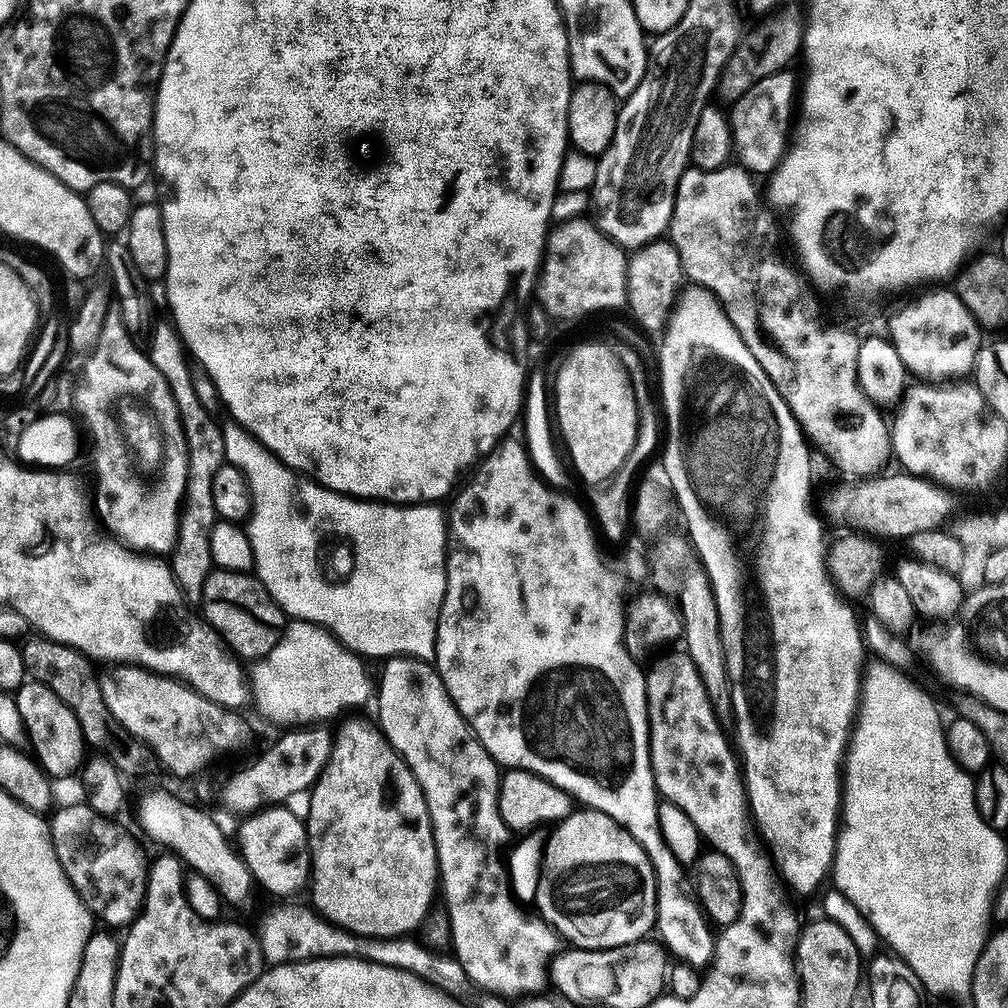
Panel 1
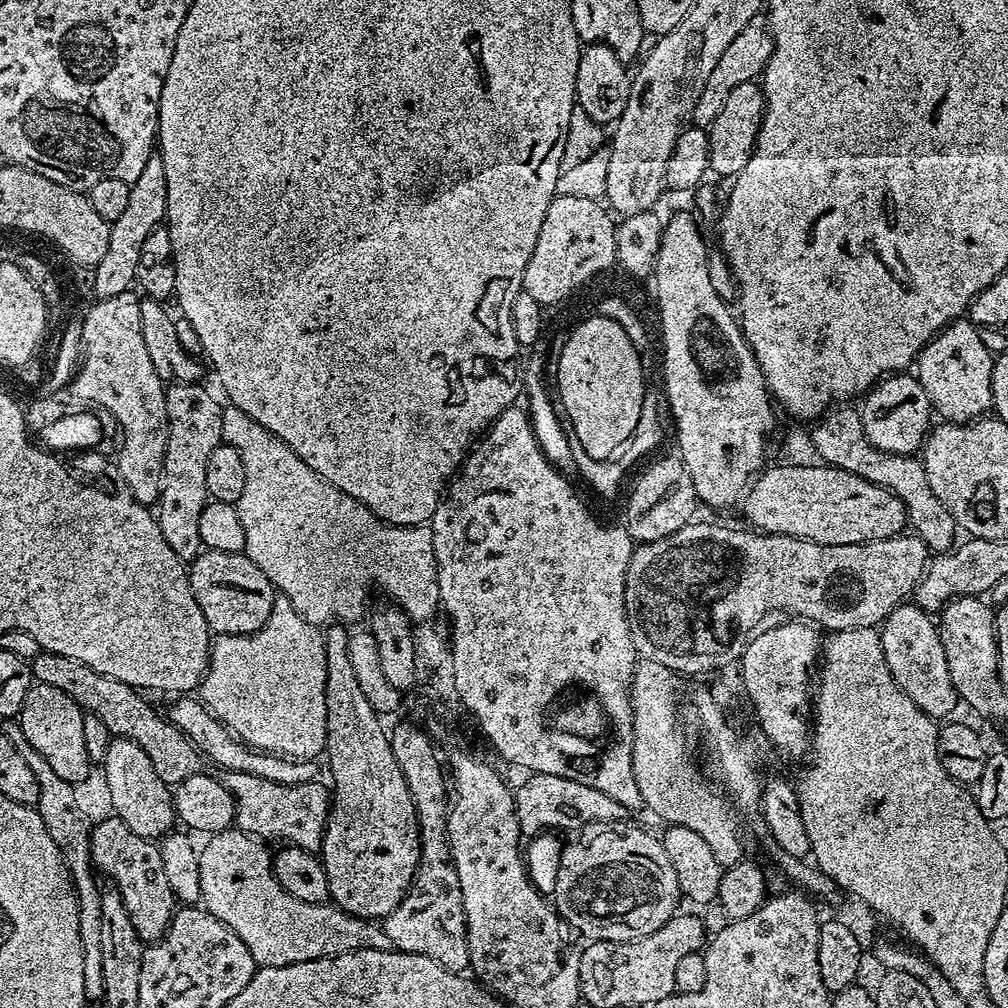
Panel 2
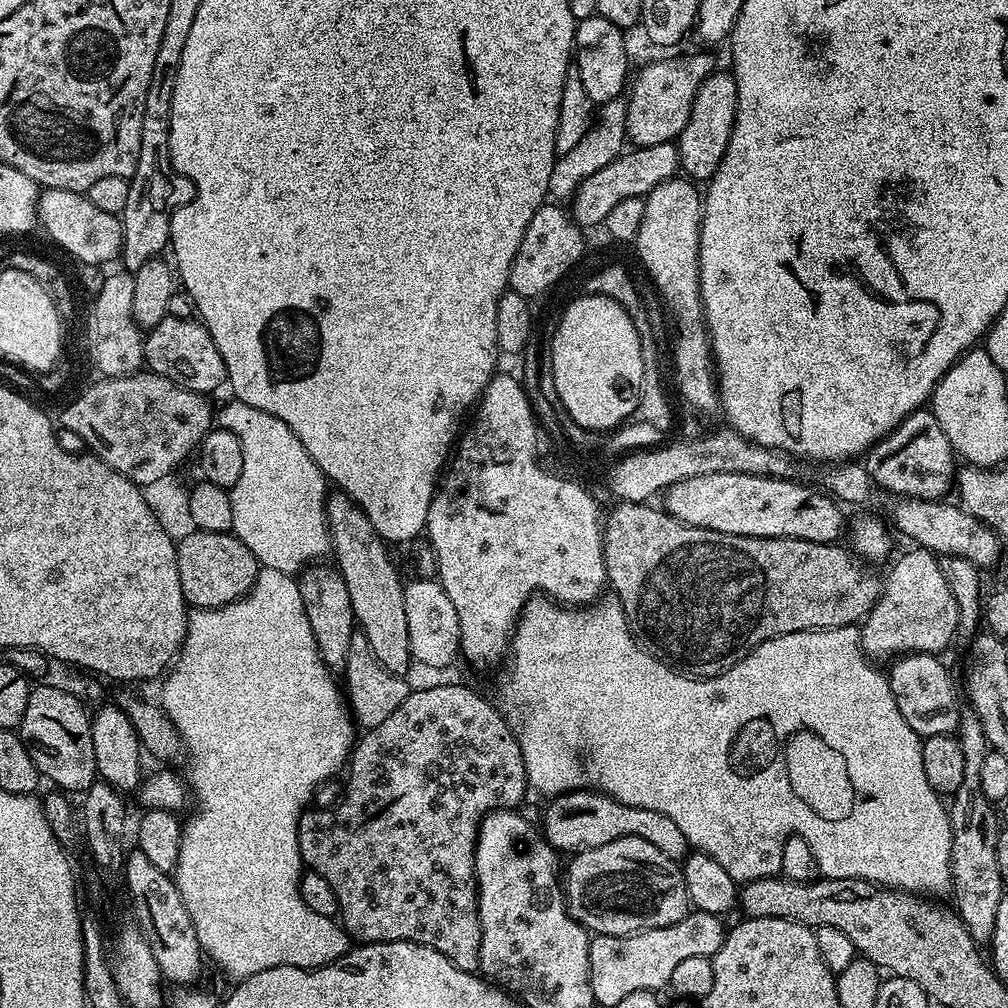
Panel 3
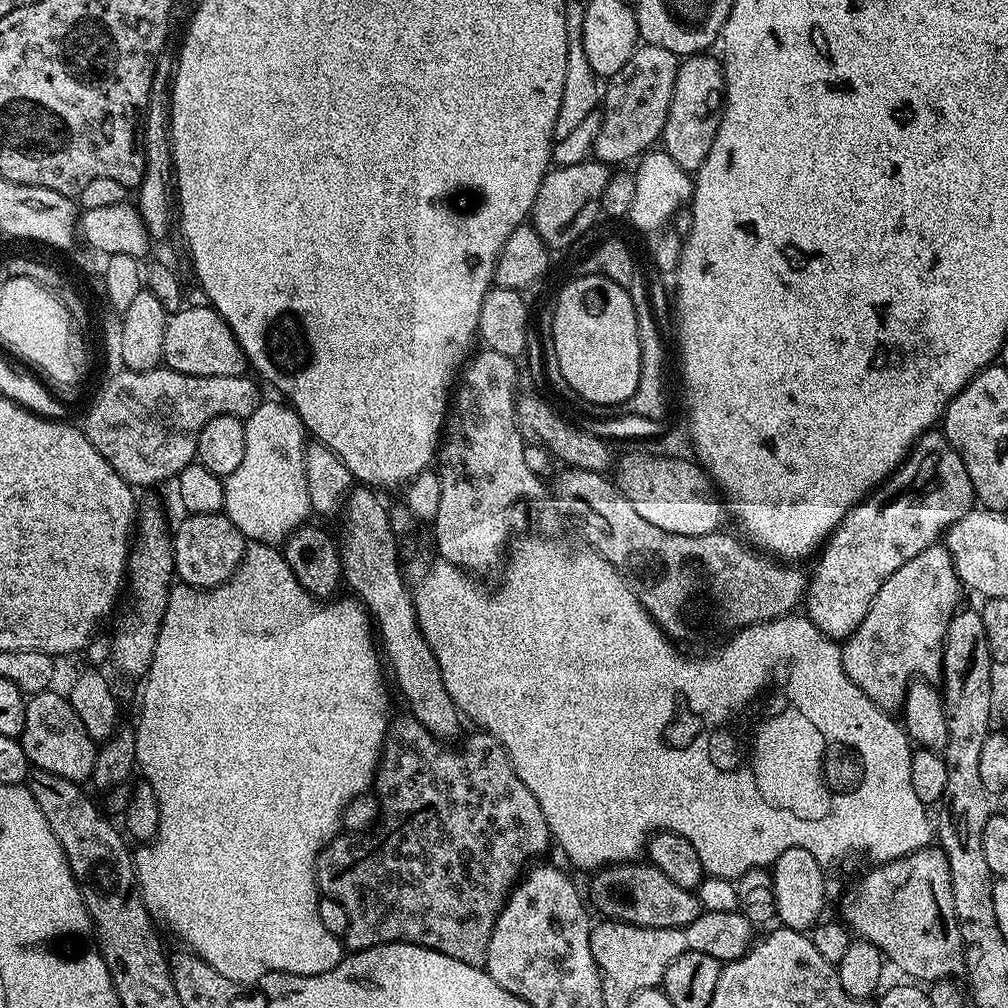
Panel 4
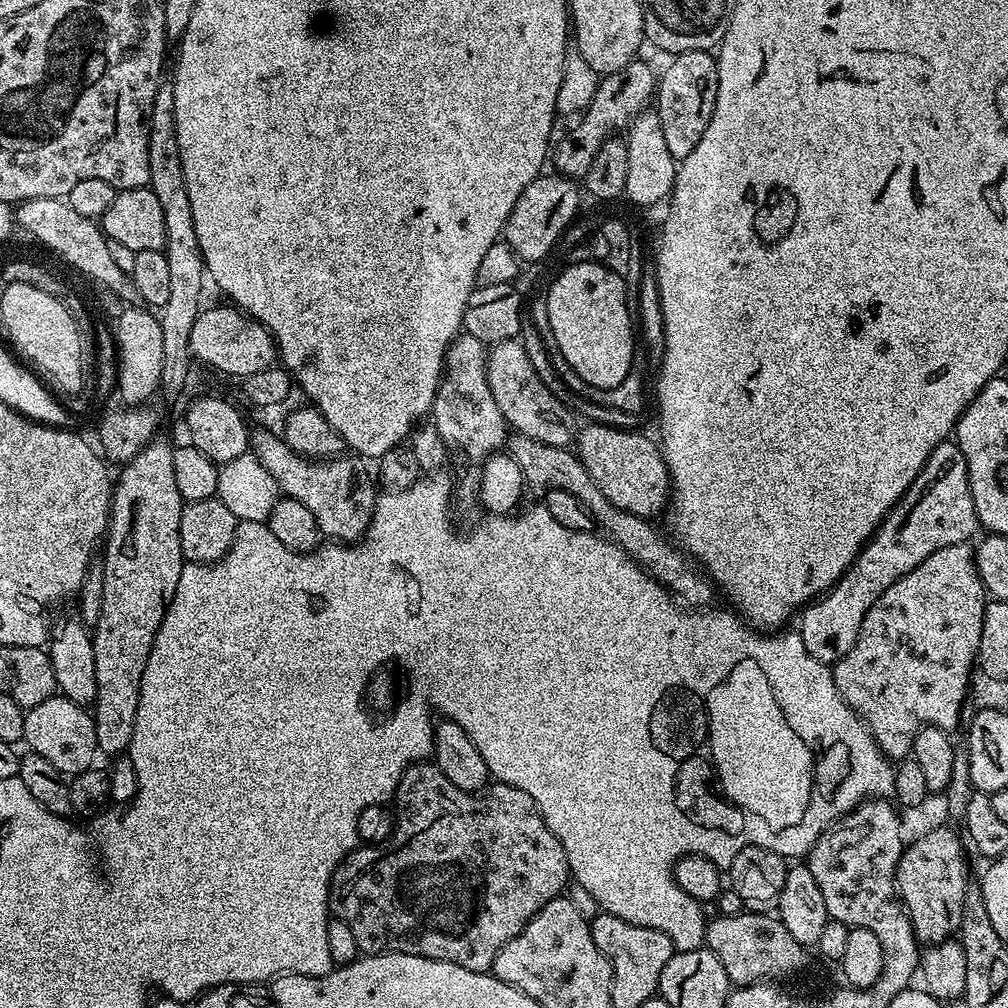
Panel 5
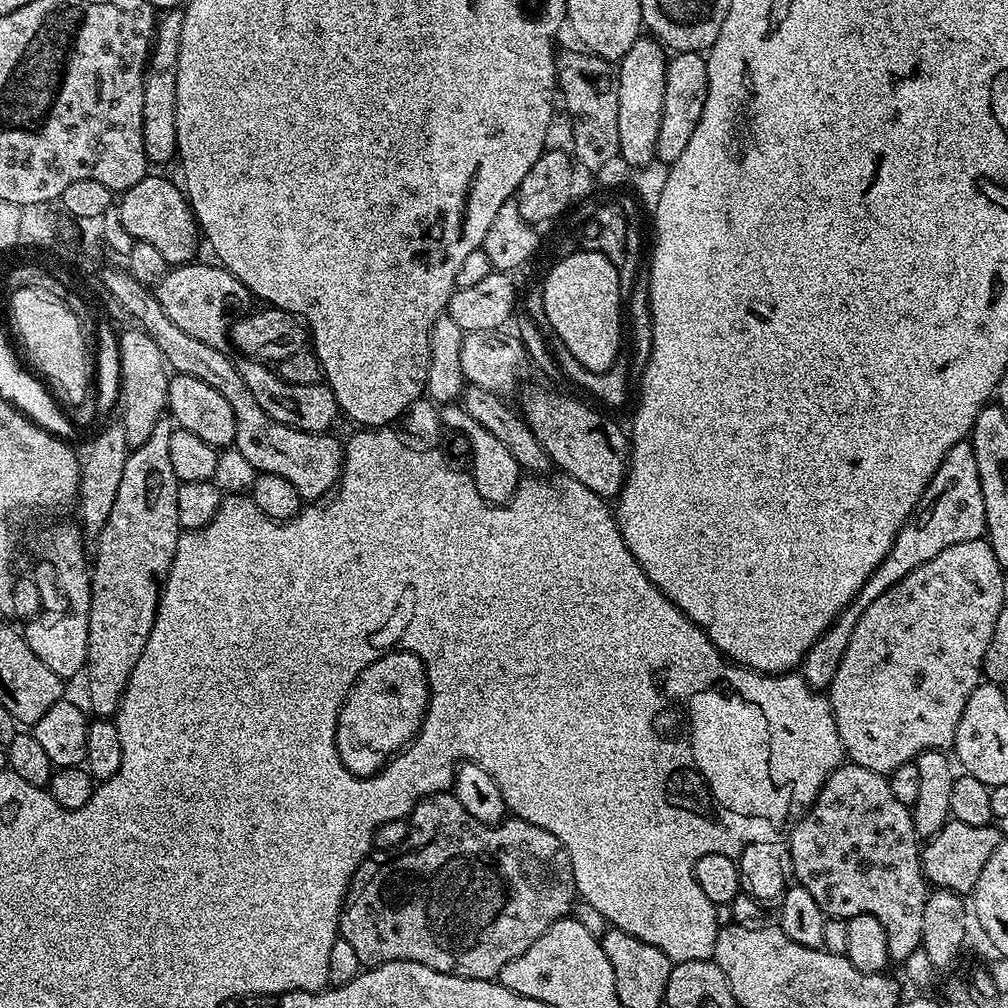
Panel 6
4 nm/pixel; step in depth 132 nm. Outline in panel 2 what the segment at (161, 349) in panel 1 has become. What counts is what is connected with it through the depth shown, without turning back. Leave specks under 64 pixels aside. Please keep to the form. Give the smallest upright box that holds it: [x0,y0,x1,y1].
[155,383,224,562]

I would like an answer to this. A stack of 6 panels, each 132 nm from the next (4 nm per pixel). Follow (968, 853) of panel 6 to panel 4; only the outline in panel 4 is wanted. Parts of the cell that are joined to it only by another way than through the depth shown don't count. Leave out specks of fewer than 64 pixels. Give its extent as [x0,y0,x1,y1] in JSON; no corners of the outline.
[843,846,965,982]

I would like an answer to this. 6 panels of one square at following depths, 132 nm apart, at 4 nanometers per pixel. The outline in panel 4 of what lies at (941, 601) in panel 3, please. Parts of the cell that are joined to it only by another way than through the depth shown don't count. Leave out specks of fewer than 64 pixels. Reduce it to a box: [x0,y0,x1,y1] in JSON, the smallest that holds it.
[840,543,962,714]

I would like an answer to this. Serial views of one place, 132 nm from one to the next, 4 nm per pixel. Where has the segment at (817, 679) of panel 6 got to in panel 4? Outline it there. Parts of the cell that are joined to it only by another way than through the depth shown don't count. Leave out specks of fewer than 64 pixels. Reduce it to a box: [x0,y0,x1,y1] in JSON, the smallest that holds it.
[806,431,976,642]

